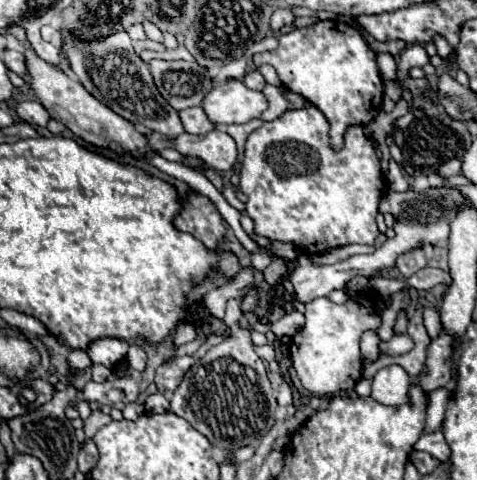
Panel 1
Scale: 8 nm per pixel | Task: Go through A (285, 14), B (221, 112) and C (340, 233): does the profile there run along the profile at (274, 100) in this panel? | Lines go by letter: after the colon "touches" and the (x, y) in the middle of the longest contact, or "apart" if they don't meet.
A: apart
B: touches (267, 103)
C: touches (278, 117)

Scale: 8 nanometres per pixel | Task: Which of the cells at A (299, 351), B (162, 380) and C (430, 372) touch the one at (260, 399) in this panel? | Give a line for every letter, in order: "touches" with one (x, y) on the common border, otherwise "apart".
A: apart
B: touches (182, 379)
C: apart

